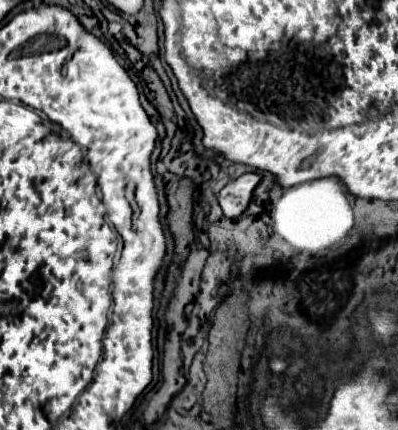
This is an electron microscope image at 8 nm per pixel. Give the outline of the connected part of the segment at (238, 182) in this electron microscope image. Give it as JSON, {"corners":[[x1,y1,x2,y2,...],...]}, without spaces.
{"corners":[[242,174,240,178,228,182,220,192,218,192,218,204,222,208,222,214,226,218,236,218,240,216,252,198,254,188,258,186,260,176,258,174]]}

